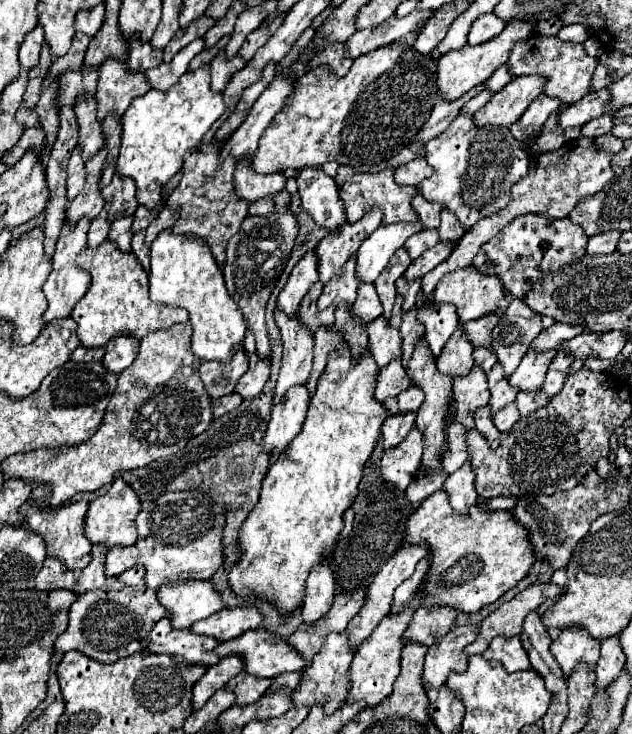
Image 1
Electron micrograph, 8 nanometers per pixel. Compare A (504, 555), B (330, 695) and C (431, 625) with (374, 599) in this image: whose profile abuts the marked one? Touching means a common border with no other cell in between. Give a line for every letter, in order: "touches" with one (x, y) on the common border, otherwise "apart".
A: touches (417, 545)
B: touches (348, 642)
C: apart

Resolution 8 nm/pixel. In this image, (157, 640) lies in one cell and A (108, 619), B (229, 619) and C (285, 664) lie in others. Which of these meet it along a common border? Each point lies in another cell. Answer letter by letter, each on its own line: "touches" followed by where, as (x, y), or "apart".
A: touches (150, 630)
B: touches (203, 634)
C: touches (216, 652)

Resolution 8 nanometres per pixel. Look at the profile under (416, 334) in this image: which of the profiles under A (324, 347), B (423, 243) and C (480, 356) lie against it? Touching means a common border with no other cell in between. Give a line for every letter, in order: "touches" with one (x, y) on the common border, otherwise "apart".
A: apart
B: apart
C: apart

